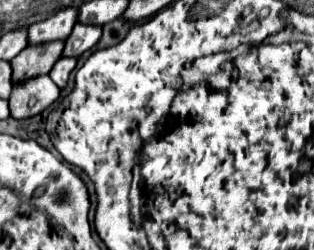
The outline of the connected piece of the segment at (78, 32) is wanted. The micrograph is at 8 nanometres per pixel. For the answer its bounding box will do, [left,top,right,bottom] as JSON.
[62,23,102,57]

